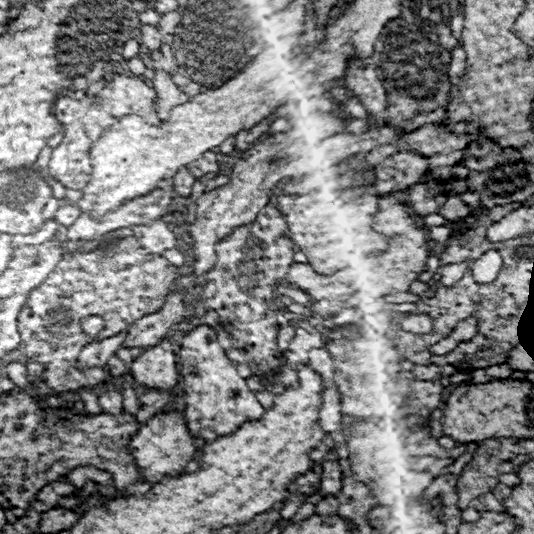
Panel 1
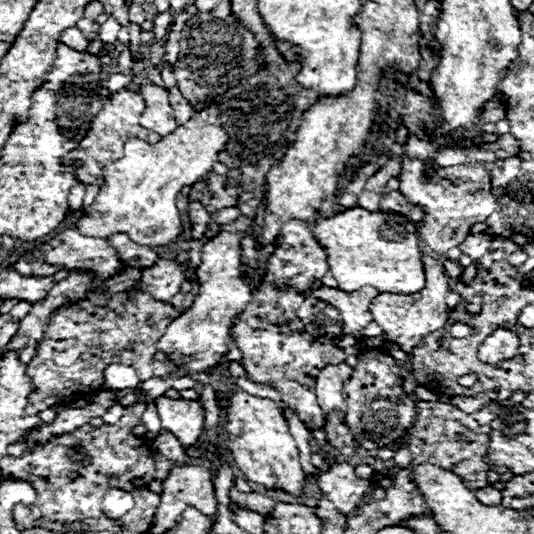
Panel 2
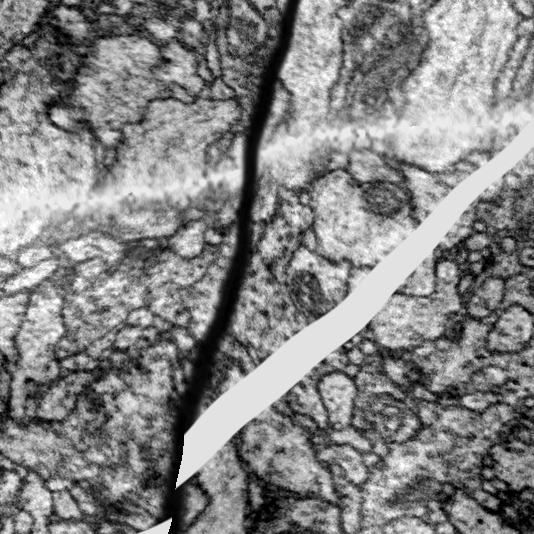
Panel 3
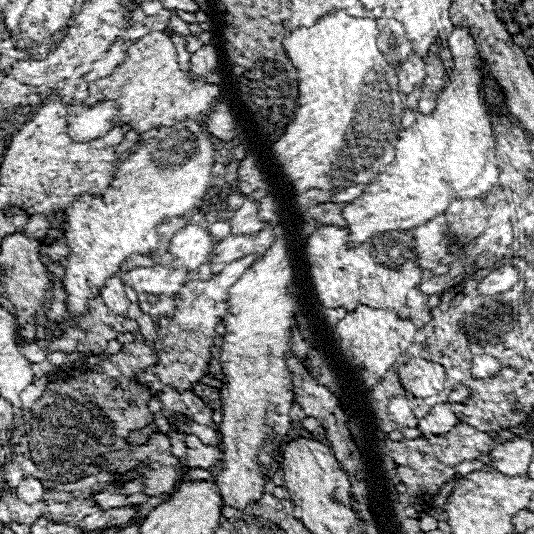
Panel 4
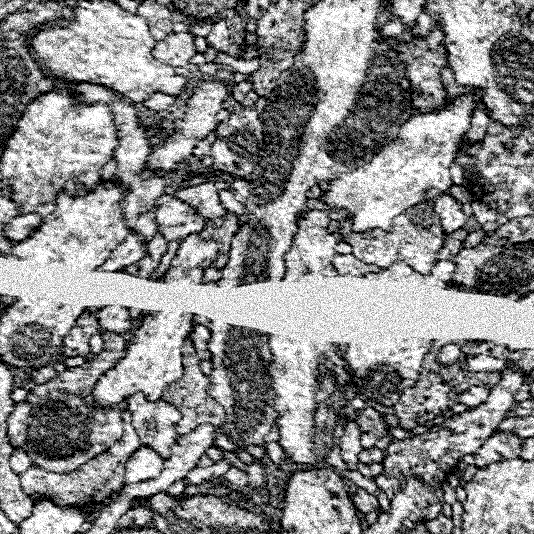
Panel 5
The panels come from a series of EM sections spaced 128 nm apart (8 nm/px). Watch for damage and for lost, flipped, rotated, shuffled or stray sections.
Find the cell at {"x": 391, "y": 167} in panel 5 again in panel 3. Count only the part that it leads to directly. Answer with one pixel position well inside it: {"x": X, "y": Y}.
{"x": 471, "y": 29}

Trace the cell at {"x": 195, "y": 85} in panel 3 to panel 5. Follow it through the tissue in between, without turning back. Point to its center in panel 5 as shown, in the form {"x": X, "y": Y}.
{"x": 177, "y": 49}

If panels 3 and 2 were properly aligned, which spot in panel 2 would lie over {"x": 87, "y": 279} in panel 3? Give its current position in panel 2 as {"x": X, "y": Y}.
{"x": 55, "y": 328}

